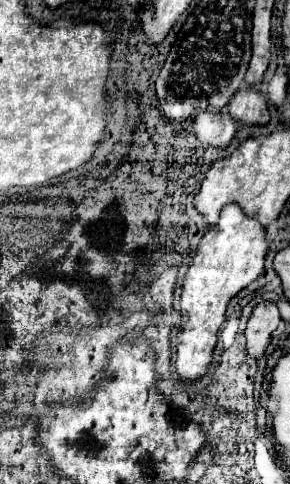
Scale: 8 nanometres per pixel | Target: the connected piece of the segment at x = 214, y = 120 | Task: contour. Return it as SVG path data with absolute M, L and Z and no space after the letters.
M200 111L194 123L194 133L198 135L204 147L228 147L236 129L238 121L226 111Z

